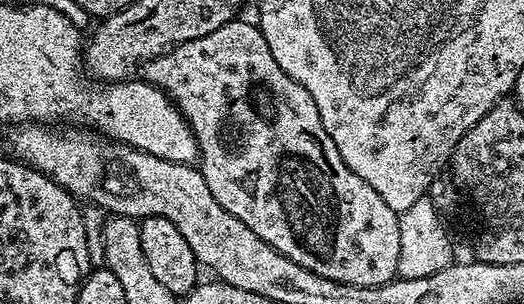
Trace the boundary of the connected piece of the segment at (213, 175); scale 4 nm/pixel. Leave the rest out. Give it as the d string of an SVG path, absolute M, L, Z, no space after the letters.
M242 17L234 19L231 23L220 25L220 29L204 37L196 37L170 51L165 51L163 55L146 60L140 67L141 78L151 83L153 87L159 87L178 106L178 111L186 118L186 124L194 134L194 143L196 148L198 147L197 162L200 164L208 189L212 189L212 197L216 197L216 201L220 201L220 205L224 205L224 209L228 209L232 217L244 221L244 225L248 225L248 229L252 229L256 237L268 241L272 249L284 253L284 257L296 261L296 265L304 265L304 269L336 283L347 283L353 287L379 287L389 283L398 275L400 261L399 212L388 209L388 205L380 201L380 193L376 193L376 189L372 189L368 181L356 177L356 173L352 173L352 169L344 165L344 157L340 157L340 149L336 149L332 137L328 137L328 129L324 129L320 113L316 113L316 101L308 97L308 89L292 81L292 77L288 77L288 73L284 73L284 69L276 65L276 57L272 57L272 49L268 49L268 41L264 41L262 30L253 22L245 23L244 19Z

